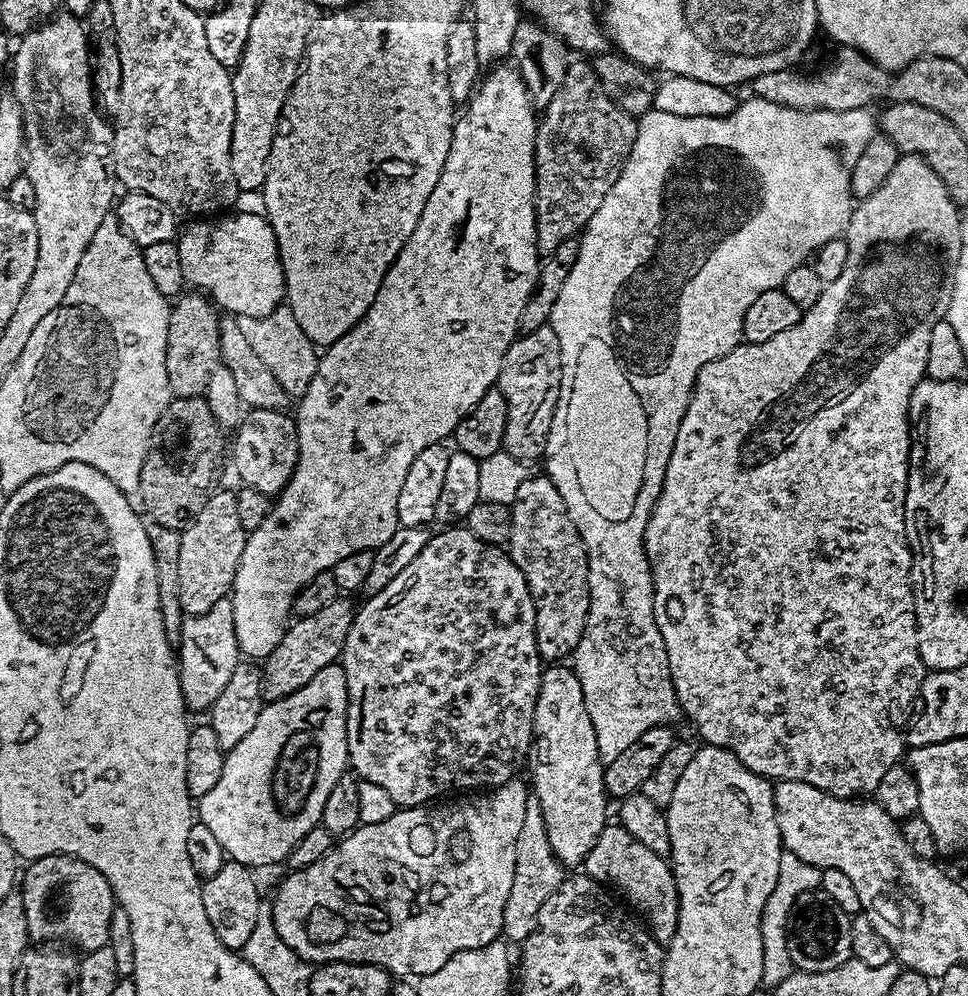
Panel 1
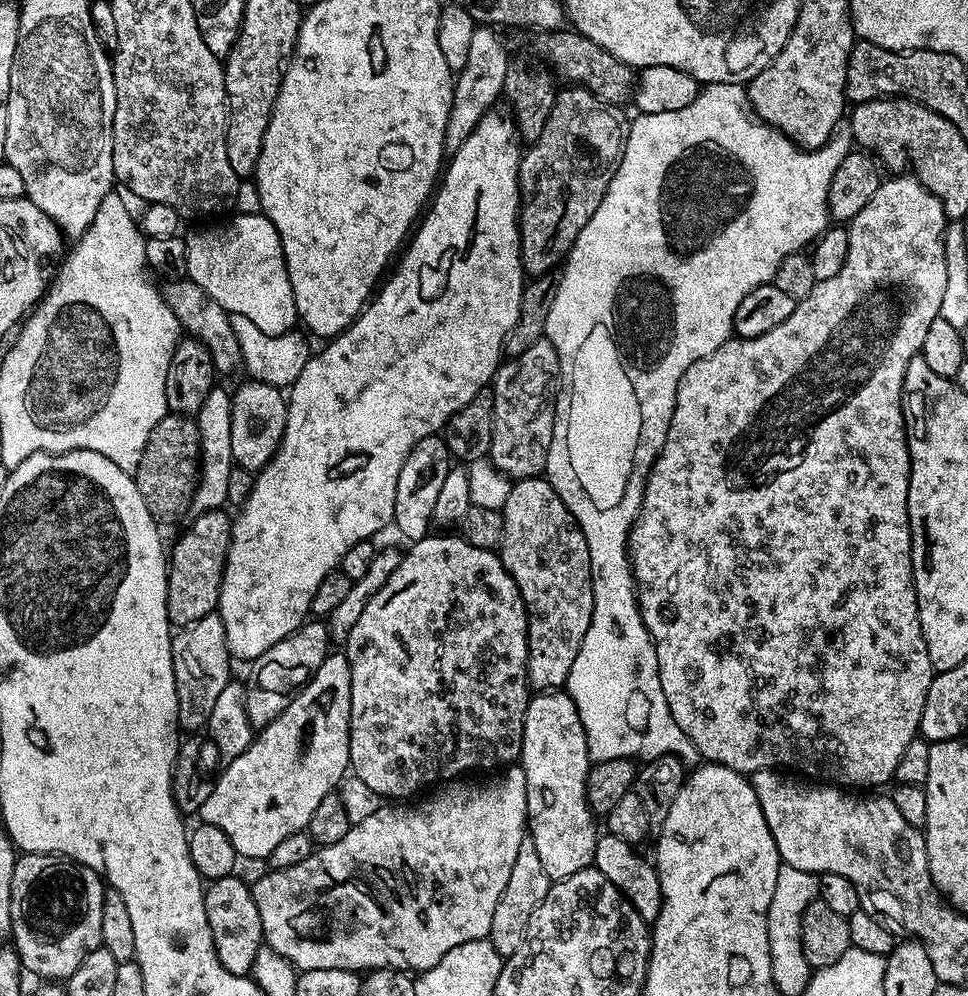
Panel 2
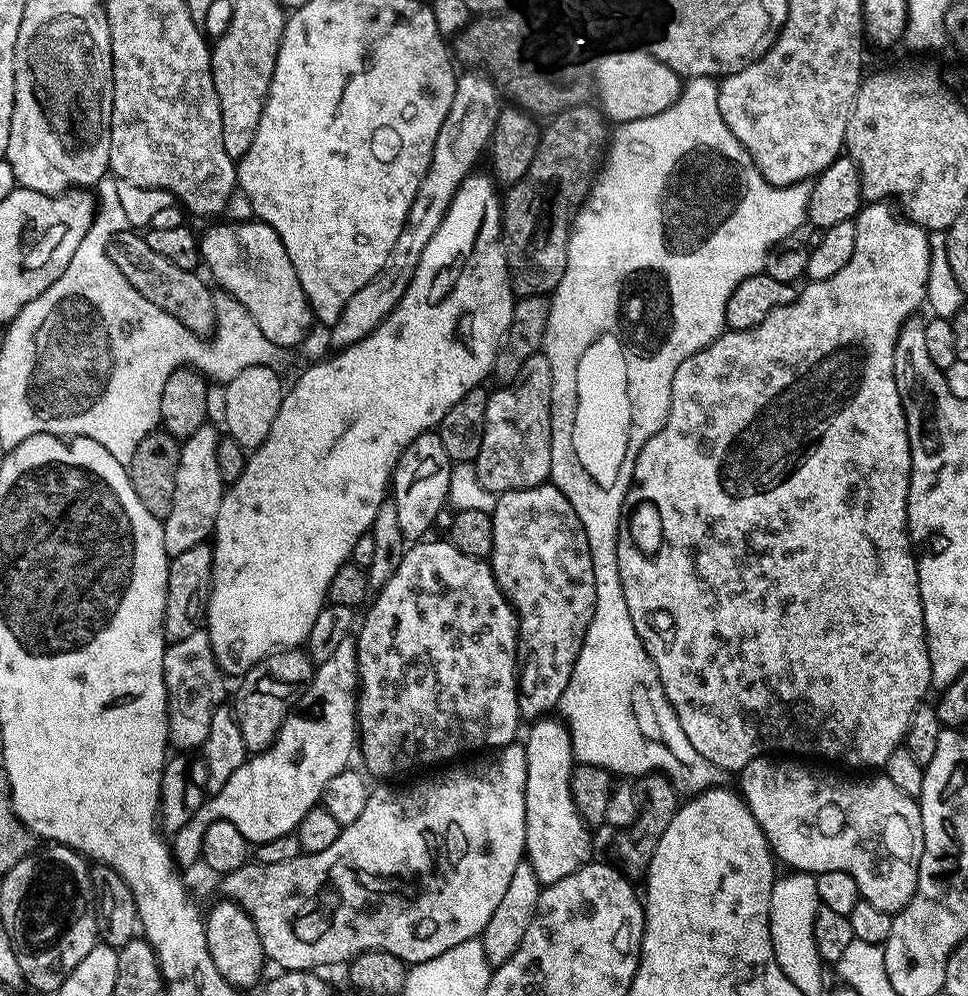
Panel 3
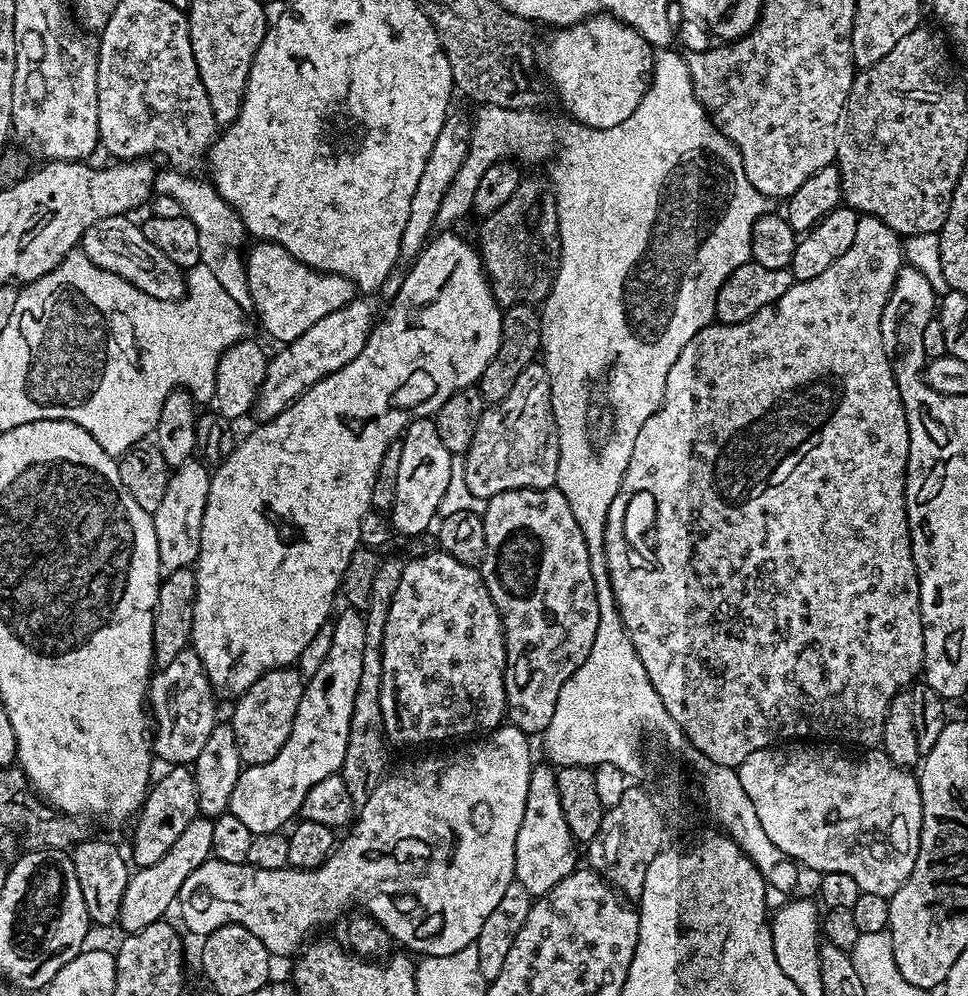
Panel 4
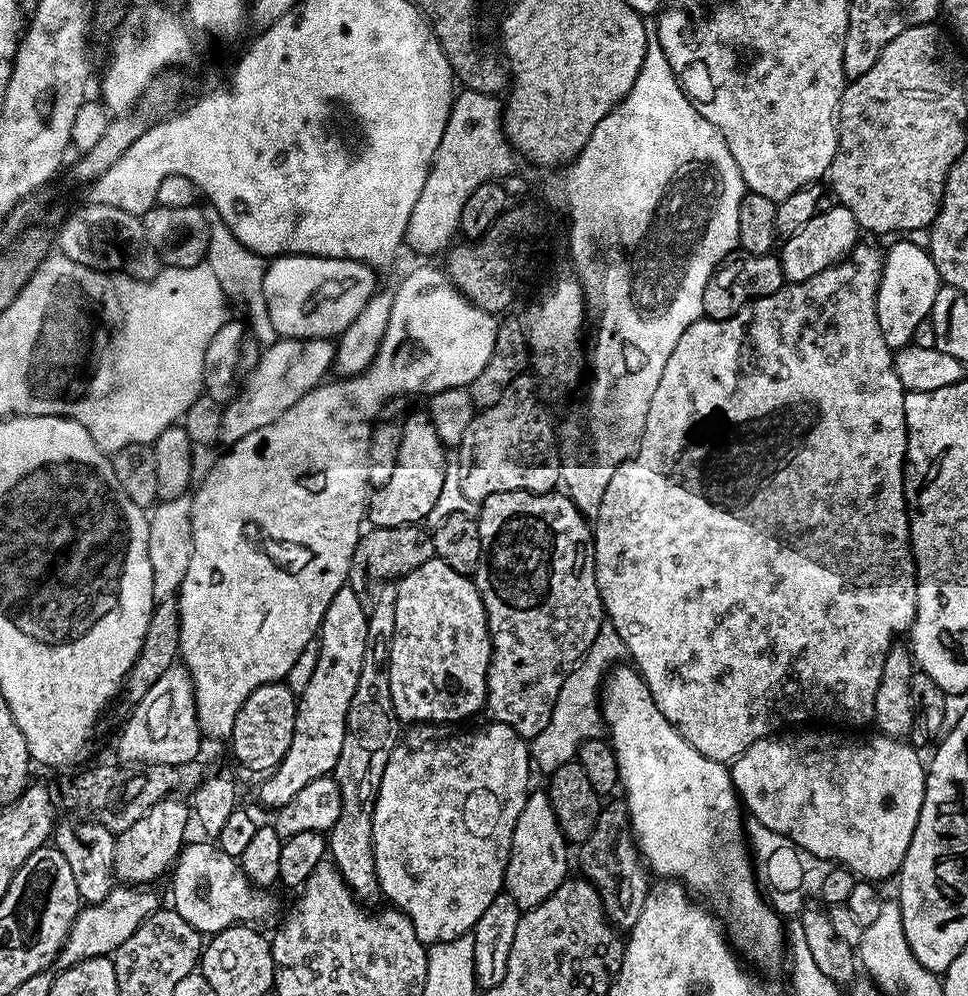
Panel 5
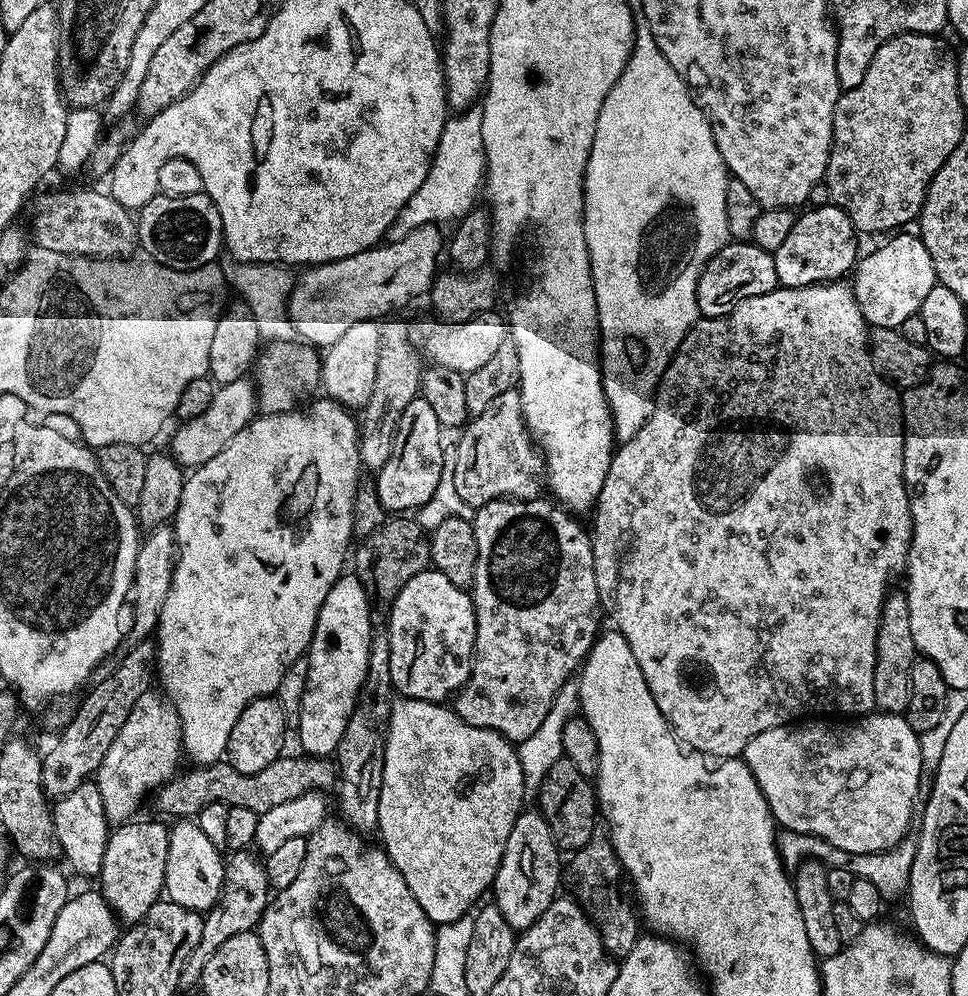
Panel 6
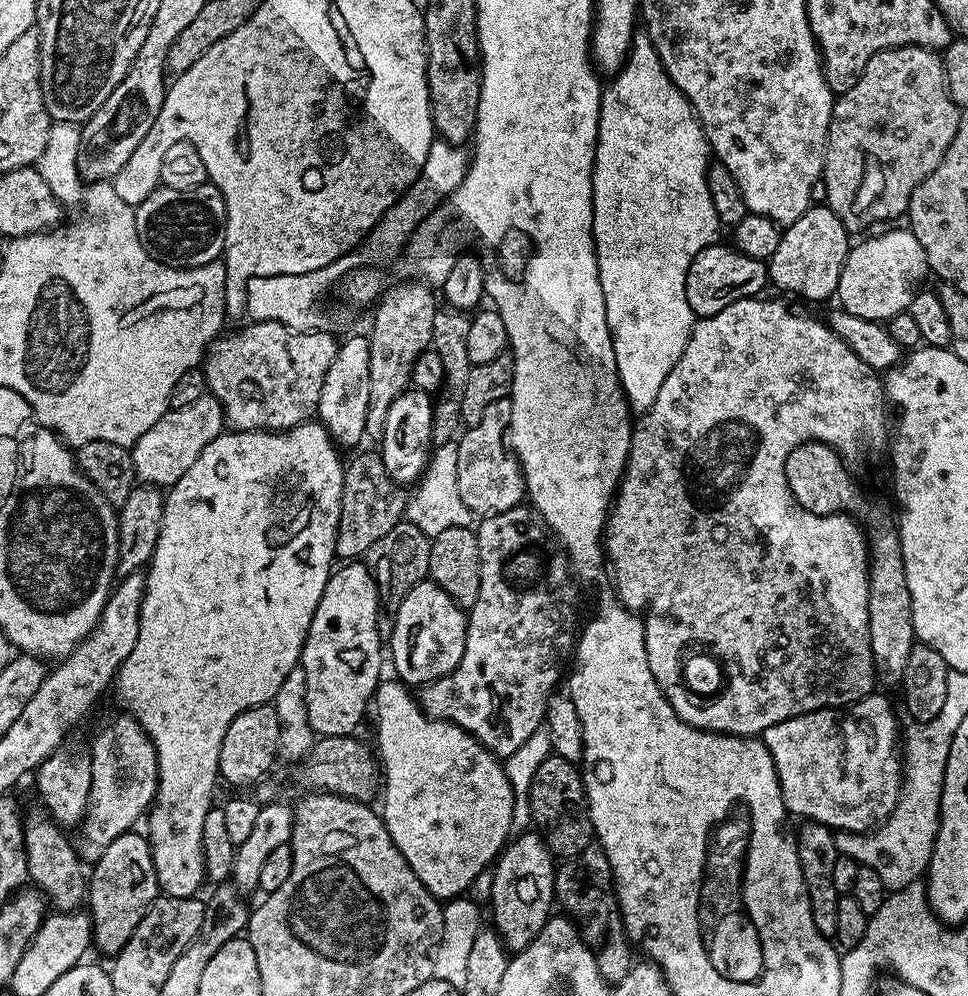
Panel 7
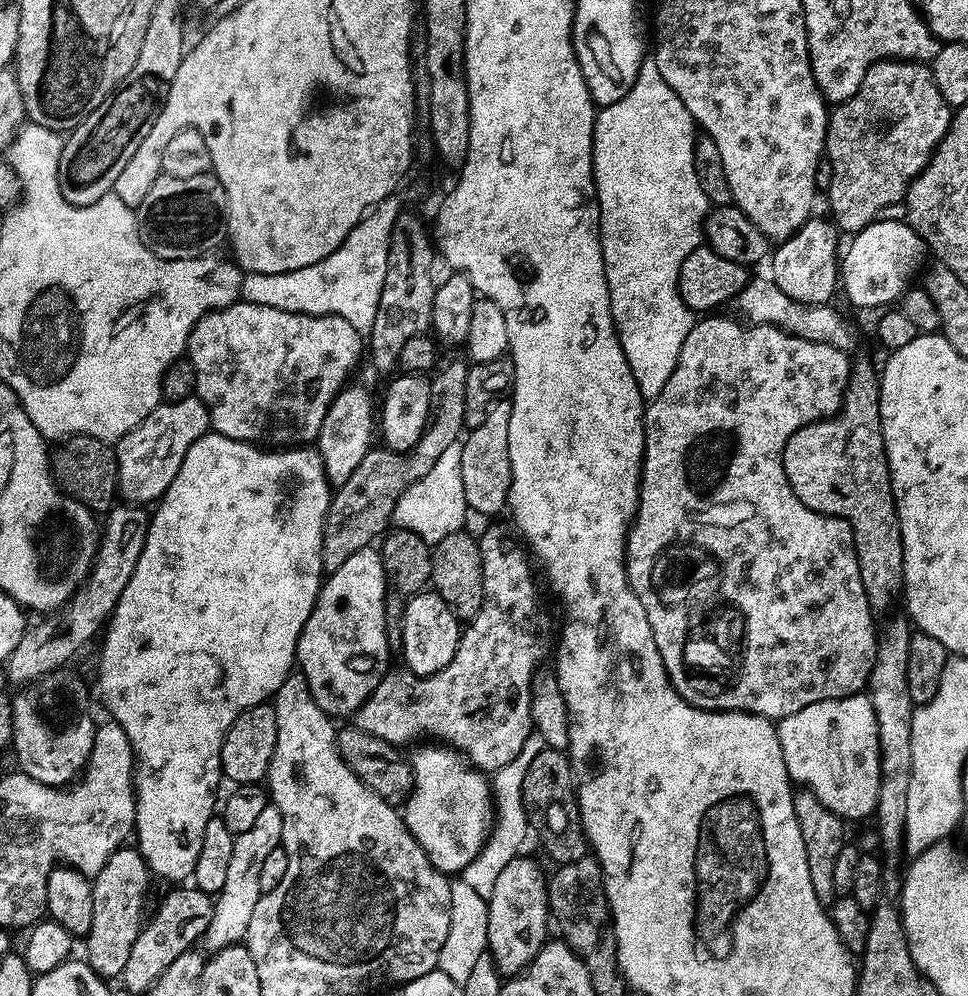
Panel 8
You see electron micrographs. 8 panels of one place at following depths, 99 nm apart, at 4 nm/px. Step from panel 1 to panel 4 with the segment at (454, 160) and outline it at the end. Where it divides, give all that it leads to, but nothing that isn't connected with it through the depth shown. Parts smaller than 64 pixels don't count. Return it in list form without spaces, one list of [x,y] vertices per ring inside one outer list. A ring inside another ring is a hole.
[[[444,230],[441,236],[433,235],[424,245],[419,256],[412,261],[404,273],[402,286],[391,297],[388,313],[379,317],[378,323],[368,336],[368,344],[342,370],[314,382],[310,390],[306,390],[282,414],[273,420],[257,423],[256,429],[248,437],[237,443],[233,452],[212,472],[210,494],[206,498],[206,514],[202,514],[202,542],[200,556],[196,559],[196,601],[194,602],[194,626],[192,627],[191,648],[198,654],[204,672],[217,693],[229,692],[232,698],[241,696],[264,672],[271,668],[286,668],[299,661],[303,648],[310,643],[310,638],[318,634],[323,624],[329,623],[333,615],[332,603],[341,591],[344,583],[344,571],[350,558],[361,547],[360,531],[362,518],[372,508],[372,491],[378,474],[378,466],[382,466],[382,458],[391,444],[401,439],[402,433],[413,420],[435,417],[436,412],[450,394],[463,388],[473,387],[479,381],[482,370],[494,358],[498,350],[498,342],[502,334],[502,309],[497,304],[492,288],[488,284],[488,275],[484,272],[484,264],[480,261],[480,253],[472,248],[452,230]]]

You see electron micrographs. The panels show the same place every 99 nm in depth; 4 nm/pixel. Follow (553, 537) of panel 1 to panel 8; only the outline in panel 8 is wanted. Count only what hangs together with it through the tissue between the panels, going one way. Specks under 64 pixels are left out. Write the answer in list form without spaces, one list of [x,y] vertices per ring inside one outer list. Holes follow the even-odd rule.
[[[500,522],[489,523],[492,525],[484,533],[479,533],[478,536],[480,553],[482,554],[482,594],[484,597],[482,598],[482,606],[478,610],[478,614],[473,620],[467,621],[466,627],[461,631],[458,650],[454,650],[454,658],[450,658],[450,662],[442,670],[438,670],[438,674],[430,674],[429,676],[415,676],[403,666],[397,667],[397,672],[395,670],[385,672],[382,682],[378,682],[378,686],[372,691],[370,698],[366,698],[366,702],[362,702],[362,706],[354,713],[355,727],[366,730],[372,736],[377,736],[397,746],[405,746],[404,744],[410,743],[415,736],[433,736],[436,739],[433,741],[443,742],[447,747],[455,748],[472,767],[480,769],[485,774],[494,774],[502,766],[506,766],[506,762],[511,762],[513,758],[518,758],[518,750],[522,750],[522,745],[526,742],[526,738],[534,731],[532,719],[530,718],[532,675],[537,668],[541,667],[543,660],[540,659],[547,652],[549,655],[550,649],[554,644],[554,624],[552,628],[552,620],[548,617],[548,612],[544,609],[543,602],[540,601],[540,588],[536,585],[535,574],[532,573],[533,561],[522,543],[521,537],[511,527],[508,529],[506,525],[496,523]]]

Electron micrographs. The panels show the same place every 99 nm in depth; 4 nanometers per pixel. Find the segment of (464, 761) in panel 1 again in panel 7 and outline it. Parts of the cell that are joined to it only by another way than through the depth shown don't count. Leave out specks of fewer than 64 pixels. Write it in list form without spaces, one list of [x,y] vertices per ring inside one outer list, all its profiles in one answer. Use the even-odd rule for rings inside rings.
[[[429,578],[418,582],[418,586],[414,586],[414,590],[410,590],[406,598],[402,598],[402,606],[398,606],[395,614],[394,634],[390,641],[390,647],[392,647],[392,652],[390,648],[390,664],[391,667],[392,664],[396,667],[395,675],[405,684],[409,686],[429,684],[450,674],[456,669],[458,662],[462,662],[462,650],[466,646],[466,630],[468,629],[465,609],[456,605],[454,598],[450,598],[450,594],[446,594],[446,590],[438,587],[433,580]]]

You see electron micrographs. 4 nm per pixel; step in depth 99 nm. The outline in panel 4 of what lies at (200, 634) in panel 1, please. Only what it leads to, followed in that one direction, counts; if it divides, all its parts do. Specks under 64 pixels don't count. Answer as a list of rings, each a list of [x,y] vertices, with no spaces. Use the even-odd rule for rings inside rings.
[[[191,646],[177,654],[170,666],[153,675],[146,701],[154,721],[152,750],[159,759],[161,756],[165,760],[165,765],[188,766],[198,758],[198,754],[202,754],[202,746],[206,746],[206,738],[210,738],[210,730],[214,730],[218,722],[216,699],[217,693]]]

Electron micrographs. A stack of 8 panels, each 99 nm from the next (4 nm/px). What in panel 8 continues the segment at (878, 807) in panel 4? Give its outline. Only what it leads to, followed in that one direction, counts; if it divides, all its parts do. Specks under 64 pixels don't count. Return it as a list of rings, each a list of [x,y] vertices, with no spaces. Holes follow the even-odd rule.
[[[857,694],[855,696],[847,696],[846,698],[813,702],[810,706],[802,706],[802,710],[798,710],[796,714],[790,714],[778,721],[776,733],[778,734],[778,742],[782,746],[782,758],[786,762],[788,779],[792,781],[793,785],[812,792],[814,798],[818,798],[818,802],[822,802],[822,806],[826,806],[826,810],[838,814],[840,819],[845,822],[864,820],[867,816],[869,819],[875,813],[876,803],[878,802],[878,786],[880,785],[880,747],[878,746],[878,722],[874,714],[874,706],[870,702],[868,695]]]

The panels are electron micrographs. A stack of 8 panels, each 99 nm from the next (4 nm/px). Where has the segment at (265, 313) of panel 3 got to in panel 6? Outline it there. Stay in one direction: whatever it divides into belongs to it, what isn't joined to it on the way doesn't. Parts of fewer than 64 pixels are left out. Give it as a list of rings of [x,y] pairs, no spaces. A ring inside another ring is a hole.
[[[426,226],[410,230],[406,238],[381,242],[375,248],[366,248],[362,254],[344,254],[329,264],[318,264],[309,267],[293,287],[288,296],[288,316],[292,319],[292,325],[296,328],[297,337],[317,349],[328,349],[332,343],[337,342],[346,330],[356,322],[367,320],[379,321],[381,318],[391,317],[399,308],[404,308],[415,296],[420,296],[429,291],[433,280],[430,278],[428,266],[426,266],[426,248],[428,248],[428,230]]]

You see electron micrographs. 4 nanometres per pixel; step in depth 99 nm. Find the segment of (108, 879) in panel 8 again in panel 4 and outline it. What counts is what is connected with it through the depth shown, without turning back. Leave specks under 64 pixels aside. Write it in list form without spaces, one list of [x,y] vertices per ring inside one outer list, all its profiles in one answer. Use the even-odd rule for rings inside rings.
[[[172,766],[167,771],[160,781],[157,779],[149,787],[148,797],[135,817],[136,829],[132,832],[130,860],[136,868],[154,866],[154,862],[158,862],[158,858],[162,858],[162,854],[166,854],[166,850],[170,850],[170,846],[178,842],[182,830],[190,826],[190,822],[196,819],[200,811],[195,775],[184,766]]]

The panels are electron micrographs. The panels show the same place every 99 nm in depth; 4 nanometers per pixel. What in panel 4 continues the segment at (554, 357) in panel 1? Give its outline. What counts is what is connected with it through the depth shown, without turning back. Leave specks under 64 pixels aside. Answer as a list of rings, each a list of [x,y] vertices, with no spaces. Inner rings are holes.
[[[534,362],[526,366],[522,374],[518,374],[514,387],[511,388],[510,394],[506,394],[506,398],[502,398],[502,402],[485,407],[478,422],[478,430],[474,430],[474,442],[470,442],[467,452],[463,453],[466,486],[470,486],[470,494],[474,494],[482,502],[487,502],[490,497],[506,490],[553,487],[558,474],[559,453],[550,374],[543,362]]]

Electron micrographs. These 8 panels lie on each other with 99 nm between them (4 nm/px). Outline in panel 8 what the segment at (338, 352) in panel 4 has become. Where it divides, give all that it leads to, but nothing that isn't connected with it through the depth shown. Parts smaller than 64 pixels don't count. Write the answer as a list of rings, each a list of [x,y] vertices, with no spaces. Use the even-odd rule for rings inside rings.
[[[193,394],[181,401],[161,402],[137,428],[115,441],[119,495],[140,506],[147,505],[147,500],[159,501],[170,482],[174,482],[186,450],[209,428],[208,411],[199,396]]]

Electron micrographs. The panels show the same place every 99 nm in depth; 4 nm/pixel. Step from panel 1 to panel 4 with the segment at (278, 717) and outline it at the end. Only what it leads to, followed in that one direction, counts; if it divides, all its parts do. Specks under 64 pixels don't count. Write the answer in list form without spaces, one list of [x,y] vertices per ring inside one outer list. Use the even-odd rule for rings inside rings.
[[[350,607],[343,611],[332,624],[334,638],[330,642],[330,654],[326,654],[326,662],[322,662],[322,670],[307,677],[302,702],[298,702],[298,714],[294,718],[294,730],[290,730],[286,746],[282,746],[278,758],[270,762],[247,765],[238,778],[238,786],[234,786],[234,794],[230,794],[228,811],[240,819],[253,836],[281,831],[283,824],[287,825],[299,813],[302,798],[310,794],[310,786],[322,782],[322,778],[337,775],[346,758],[350,714],[354,710],[354,694],[358,694],[358,678],[362,678],[366,634],[364,616]]]

